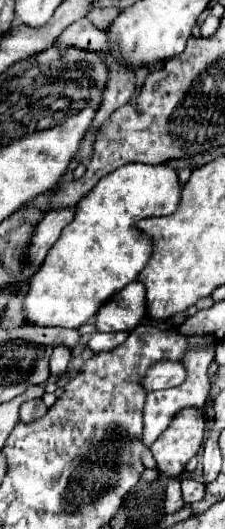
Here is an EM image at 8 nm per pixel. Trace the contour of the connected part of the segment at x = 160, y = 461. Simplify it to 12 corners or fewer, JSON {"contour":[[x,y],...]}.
{"contour":[[182,409],[150,447],[156,469],[180,475],[204,441],[200,409]]}

